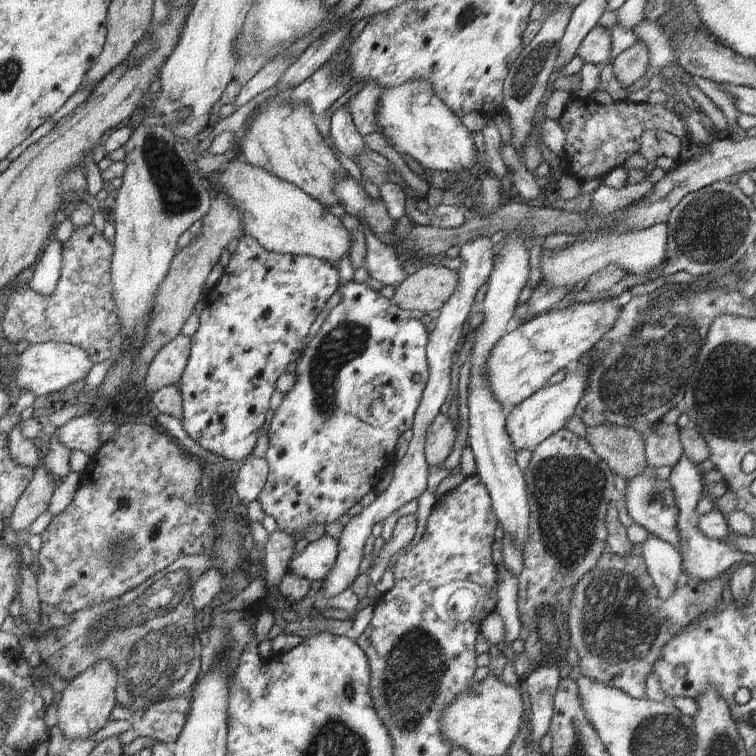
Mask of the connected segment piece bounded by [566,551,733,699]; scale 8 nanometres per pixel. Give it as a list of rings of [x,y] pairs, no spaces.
[[[610,551],[602,553],[596,566],[573,586],[566,604],[571,646],[578,652],[581,674],[607,687],[620,689],[632,698],[648,698],[645,691],[646,678],[653,672],[660,651],[672,637],[679,635],[702,613],[714,609],[723,602],[722,594],[724,588],[730,585],[732,572],[730,569],[723,576],[711,581],[698,581],[682,573],[677,580],[673,595],[668,600],[662,600],[640,555],[617,555]]]

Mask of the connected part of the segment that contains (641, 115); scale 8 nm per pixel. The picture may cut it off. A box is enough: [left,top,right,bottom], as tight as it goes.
[557,98,686,183]

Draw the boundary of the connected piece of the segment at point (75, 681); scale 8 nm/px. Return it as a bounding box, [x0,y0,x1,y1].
[56,659,117,739]

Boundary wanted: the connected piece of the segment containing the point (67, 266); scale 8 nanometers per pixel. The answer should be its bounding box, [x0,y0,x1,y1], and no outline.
[1,223,124,364]

